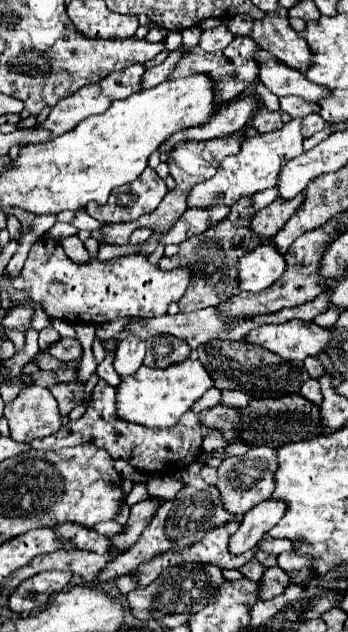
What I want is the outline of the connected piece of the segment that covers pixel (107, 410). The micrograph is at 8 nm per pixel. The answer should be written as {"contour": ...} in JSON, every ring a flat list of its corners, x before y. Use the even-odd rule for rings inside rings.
{"contour":[[99,380,97,386,93,388,93,400,89,402,87,412,79,420,73,420,67,426,61,426,55,434,51,434,47,438,31,442,31,446,35,450,59,450,59,448,91,442,91,444,107,450,113,458,121,458,121,460,129,462,133,468,137,468,143,474,163,476,163,474,173,474,175,470,182,470,191,462,195,462,201,456,203,438,211,430,219,430,223,434,223,438,227,440,227,444,239,442,239,434,243,432,243,420,245,420,245,416,243,416,241,408,217,404,217,406,201,410,201,412,189,410,171,428,139,426,139,424,127,422,117,416,117,388]]}

